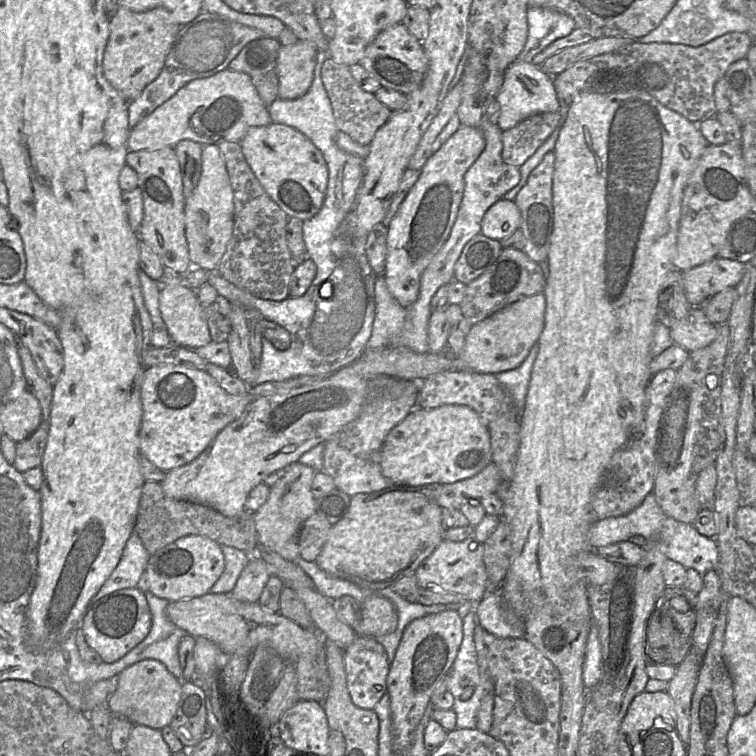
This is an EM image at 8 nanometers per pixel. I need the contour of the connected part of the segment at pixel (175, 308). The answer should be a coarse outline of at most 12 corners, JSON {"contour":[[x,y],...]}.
{"contour":[[162,285],[159,309],[175,345],[212,342],[196,291]]}

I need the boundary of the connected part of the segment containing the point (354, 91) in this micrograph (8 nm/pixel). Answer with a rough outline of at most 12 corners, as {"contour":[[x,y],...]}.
{"contour":[[328,58],[321,77],[338,131],[369,145],[392,110]]}

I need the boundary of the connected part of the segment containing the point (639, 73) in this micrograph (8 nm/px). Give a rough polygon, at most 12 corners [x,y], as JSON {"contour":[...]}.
{"contour":[[730,32],[699,47],[633,42],[554,77],[582,92],[642,90],[699,124],[715,84],[747,58]]}

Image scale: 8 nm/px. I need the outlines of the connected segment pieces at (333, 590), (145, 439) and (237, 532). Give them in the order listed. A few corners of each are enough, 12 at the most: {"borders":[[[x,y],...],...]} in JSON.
{"borders":[[[315,561],[298,564],[330,600],[349,595],[362,604],[373,593],[326,573]],[[146,368],[141,456],[165,472],[203,453],[255,399],[324,377],[223,390],[206,371]],[[144,483],[134,531],[150,556],[187,535],[255,554],[254,513],[226,517]]]}

